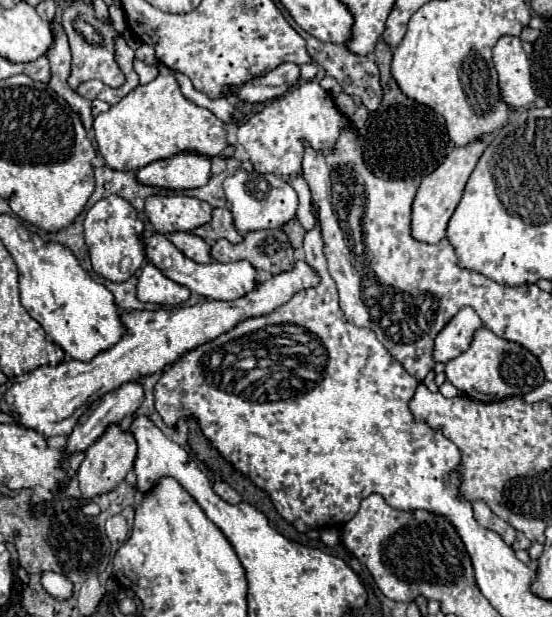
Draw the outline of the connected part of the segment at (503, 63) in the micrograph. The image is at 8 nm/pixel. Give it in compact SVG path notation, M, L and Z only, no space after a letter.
M501 36L493 48L493 62L499 74L503 100L515 110L531 106L535 100L531 86L531 64L521 48L521 40L517 36Z

